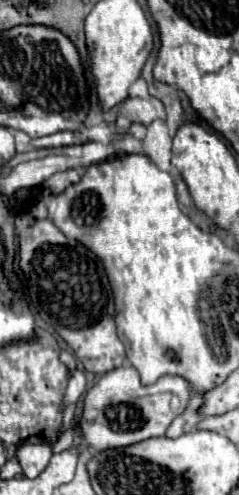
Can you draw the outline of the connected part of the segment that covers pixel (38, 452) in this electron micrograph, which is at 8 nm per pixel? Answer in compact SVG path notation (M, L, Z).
M24 444L16 450L20 466L26 478L36 478L48 466L54 444Z

